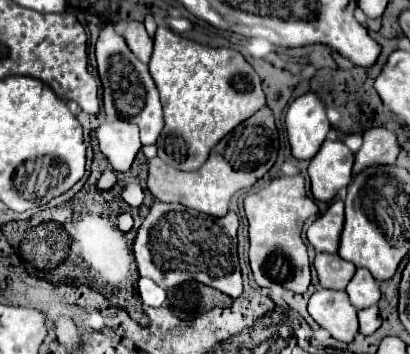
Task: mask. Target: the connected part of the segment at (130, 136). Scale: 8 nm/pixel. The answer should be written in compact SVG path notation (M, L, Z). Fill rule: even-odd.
M105 122L97 128L97 140L101 152L107 156L115 172L127 172L141 150L139 128L129 122Z

